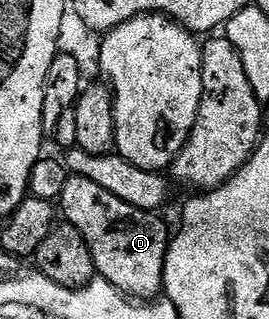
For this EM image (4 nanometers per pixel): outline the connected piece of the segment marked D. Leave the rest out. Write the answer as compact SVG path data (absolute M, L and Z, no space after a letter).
M75 176L66 180L66 188L58 202L63 217L64 214L68 217L65 218L67 225L78 228L82 240L86 240L96 273L103 281L133 300L152 300L163 291L170 230L168 234L155 213L134 208L134 204L126 204L126 200L118 200L114 192L106 192L106 188L94 184L94 180Z

